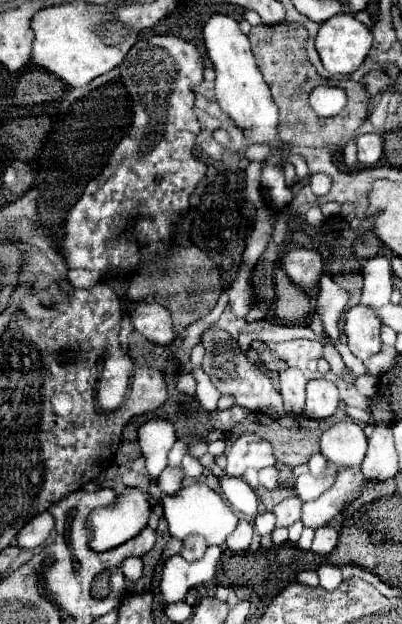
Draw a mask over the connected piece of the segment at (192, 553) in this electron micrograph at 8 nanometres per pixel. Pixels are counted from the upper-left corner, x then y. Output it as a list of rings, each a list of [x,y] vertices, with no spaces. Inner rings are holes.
[[[186,537],[184,539],[184,549],[182,549],[182,557],[186,559],[186,561],[196,561],[196,559],[202,559],[204,557],[204,553],[206,553],[206,541],[202,539],[202,537]]]

